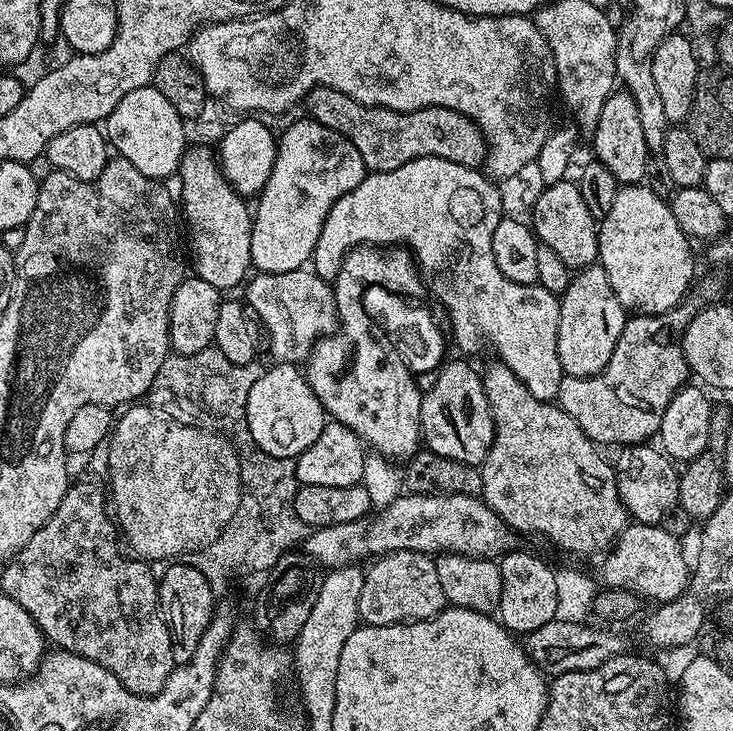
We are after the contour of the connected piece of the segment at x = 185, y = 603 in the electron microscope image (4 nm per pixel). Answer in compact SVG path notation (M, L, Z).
M172 562L165 568L168 569L158 576L160 606L168 622L168 631L172 634L172 663L179 666L194 658L194 650L198 650L198 642L217 611L217 593L210 586L208 577L202 574L202 570L194 570L194 566L180 566Z

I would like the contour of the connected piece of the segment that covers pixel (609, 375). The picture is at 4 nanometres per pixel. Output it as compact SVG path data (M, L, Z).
M681 302L661 316L636 314L625 319L618 346L614 346L614 354L610 354L610 362L606 362L603 372L596 376L564 377L556 395L558 406L578 422L593 444L643 445L659 433L670 398L690 380L680 337L698 308L688 303Z

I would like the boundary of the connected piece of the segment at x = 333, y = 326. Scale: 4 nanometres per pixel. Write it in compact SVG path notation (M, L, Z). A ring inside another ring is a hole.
M307 267L290 270L286 274L261 272L247 281L247 288L246 303L257 321L266 329L266 348L268 344L276 359L273 361L288 366L307 361L316 341L321 336L332 335L338 327L333 285Z

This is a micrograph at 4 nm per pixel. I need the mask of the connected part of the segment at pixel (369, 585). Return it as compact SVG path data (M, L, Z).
M390 552L367 565L362 582L362 598L358 610L365 625L411 624L413 620L429 620L443 612L446 601L438 583L435 559L423 552Z

